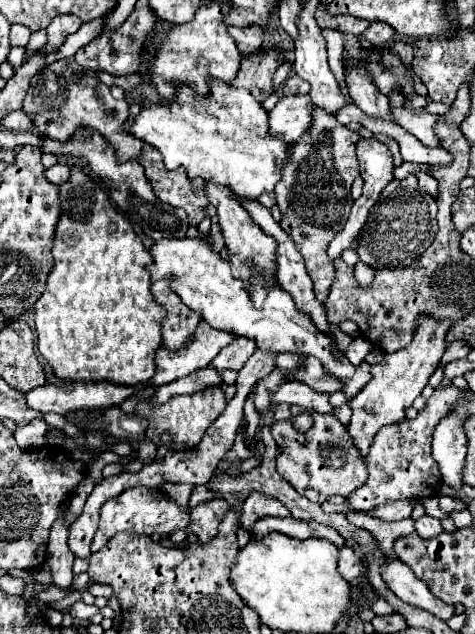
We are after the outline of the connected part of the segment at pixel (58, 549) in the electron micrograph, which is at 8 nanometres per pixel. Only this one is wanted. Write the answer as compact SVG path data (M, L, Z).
M58 518L50 528L46 562L52 568L54 586L62 588L64 592L70 592L70 586L72 586L72 580L74 580L74 572L72 572L74 554L68 548L68 530L62 524L62 518Z

